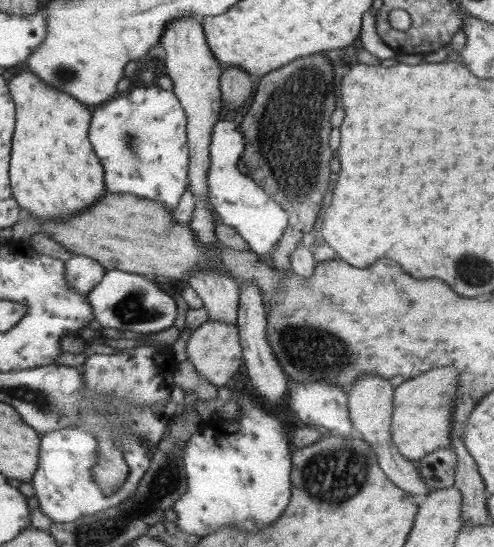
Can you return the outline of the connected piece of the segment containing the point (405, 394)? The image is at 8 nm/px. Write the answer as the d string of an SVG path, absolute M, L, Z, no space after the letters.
M449 366L433 368L413 380L404 380L394 388L391 432L397 450L411 462L417 462L438 448L452 448L451 425L459 379Z

